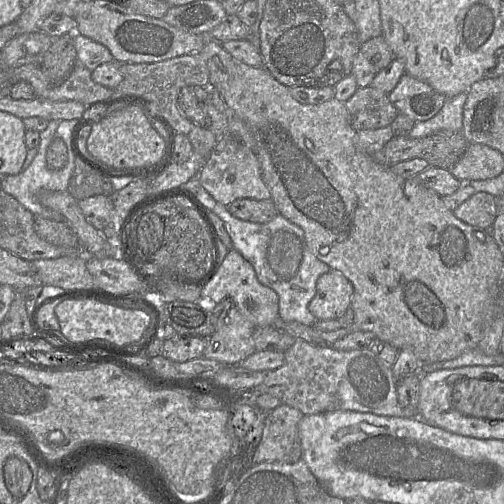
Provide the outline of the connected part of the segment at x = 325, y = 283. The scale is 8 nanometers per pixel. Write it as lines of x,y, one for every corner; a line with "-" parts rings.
331,269
317,280
316,294
308,309
318,321
339,319
350,308
352,294
351,282

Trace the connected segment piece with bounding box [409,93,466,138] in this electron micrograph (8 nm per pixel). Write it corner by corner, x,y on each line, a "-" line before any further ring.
466,93
448,97
439,112
432,118
416,122
409,136
411,138
422,138
441,130
462,131
465,101

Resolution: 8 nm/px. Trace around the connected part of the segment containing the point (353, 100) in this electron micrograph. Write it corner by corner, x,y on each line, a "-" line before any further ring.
370,85
358,87
344,103
351,125
356,131
386,127
398,113
390,102
388,94

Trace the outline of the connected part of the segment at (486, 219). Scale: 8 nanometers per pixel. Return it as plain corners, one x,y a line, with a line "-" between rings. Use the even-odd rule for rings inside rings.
475,192
460,204
453,214
466,224
490,230
498,211
496,197
485,192

